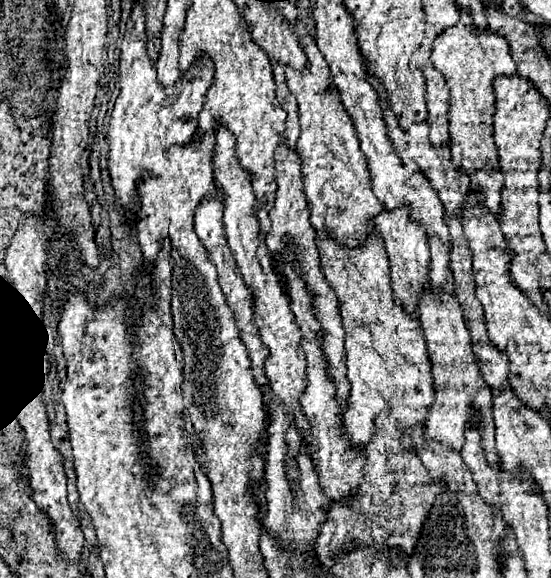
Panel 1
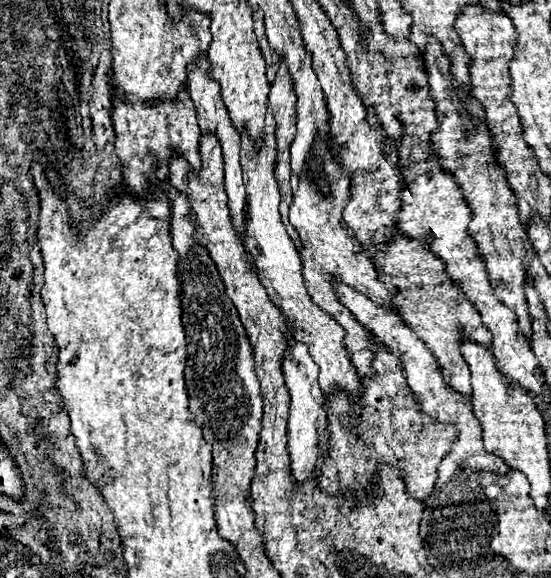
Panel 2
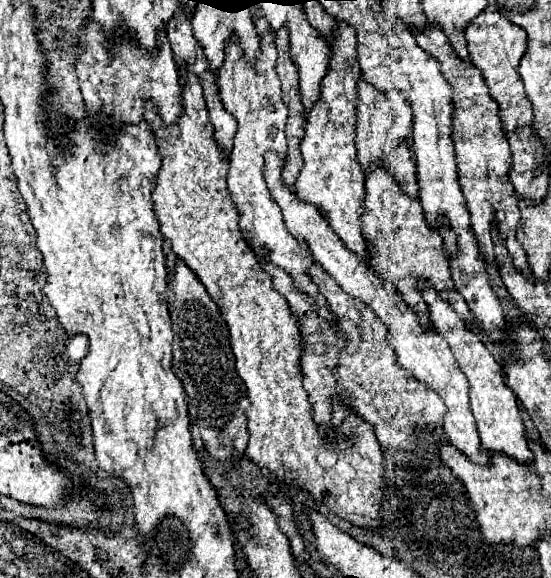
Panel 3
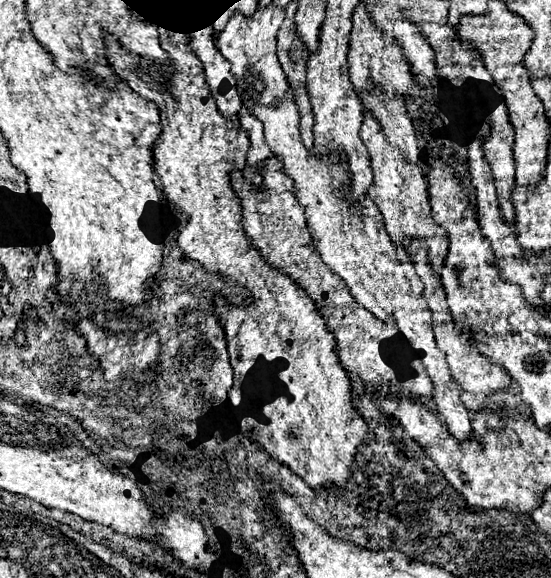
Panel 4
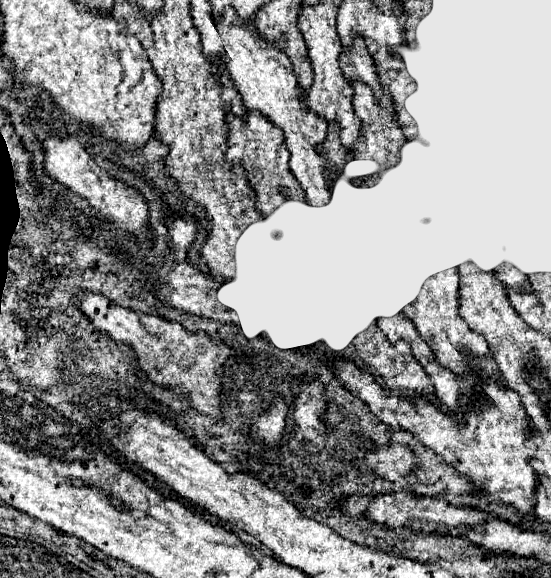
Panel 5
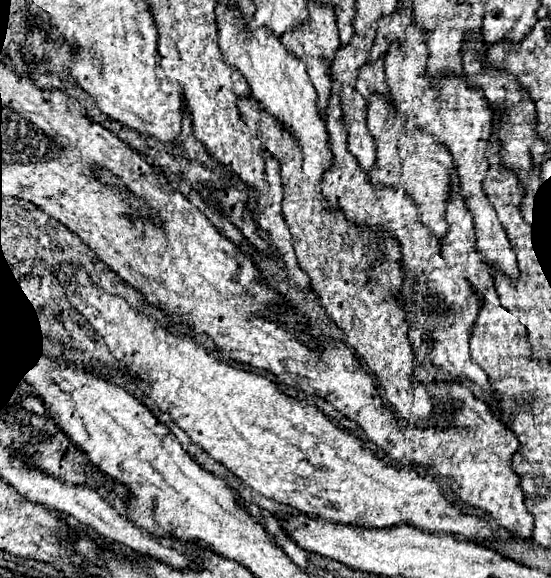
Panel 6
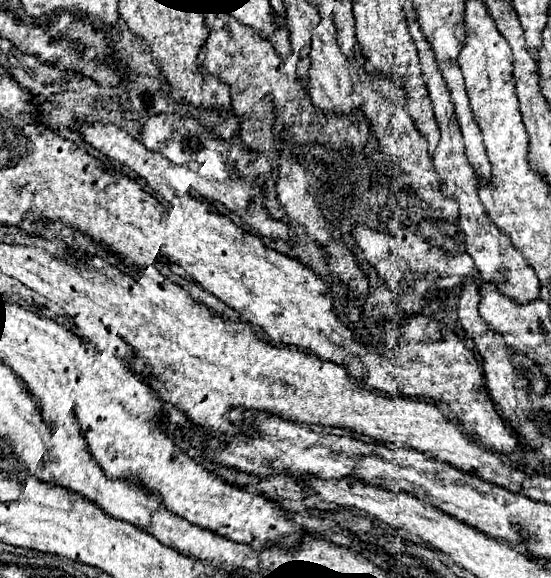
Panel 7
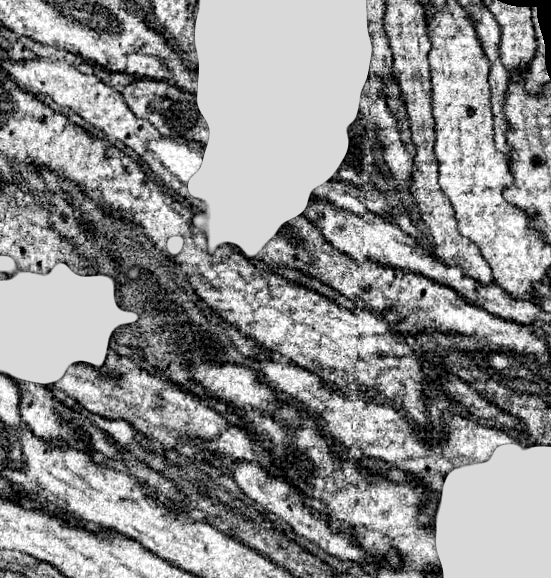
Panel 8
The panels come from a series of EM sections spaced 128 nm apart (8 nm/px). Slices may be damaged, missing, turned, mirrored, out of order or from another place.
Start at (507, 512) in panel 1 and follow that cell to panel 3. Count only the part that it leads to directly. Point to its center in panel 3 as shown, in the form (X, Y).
(495, 406)

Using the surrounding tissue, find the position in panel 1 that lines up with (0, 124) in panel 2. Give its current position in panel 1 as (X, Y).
(11, 158)

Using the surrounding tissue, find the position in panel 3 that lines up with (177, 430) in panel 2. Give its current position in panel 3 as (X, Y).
(167, 409)

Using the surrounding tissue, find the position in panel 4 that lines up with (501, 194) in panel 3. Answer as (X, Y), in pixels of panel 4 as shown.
(501, 207)

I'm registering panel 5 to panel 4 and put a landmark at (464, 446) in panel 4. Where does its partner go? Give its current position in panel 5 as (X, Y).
(472, 459)

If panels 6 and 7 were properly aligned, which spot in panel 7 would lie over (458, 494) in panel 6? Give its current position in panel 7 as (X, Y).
(456, 433)

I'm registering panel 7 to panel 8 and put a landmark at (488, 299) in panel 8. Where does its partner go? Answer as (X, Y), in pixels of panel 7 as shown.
(525, 280)

